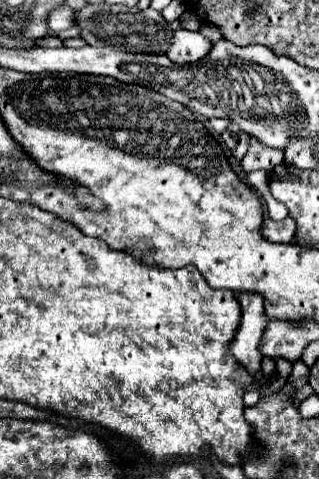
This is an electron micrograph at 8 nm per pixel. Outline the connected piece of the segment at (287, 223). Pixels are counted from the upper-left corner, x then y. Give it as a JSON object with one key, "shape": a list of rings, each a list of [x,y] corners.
{"shape":[[[287,217],[285,221],[273,221],[273,219],[265,219],[263,221],[263,235],[269,241],[277,241],[277,243],[291,243],[295,237],[295,221],[291,217]]]}

